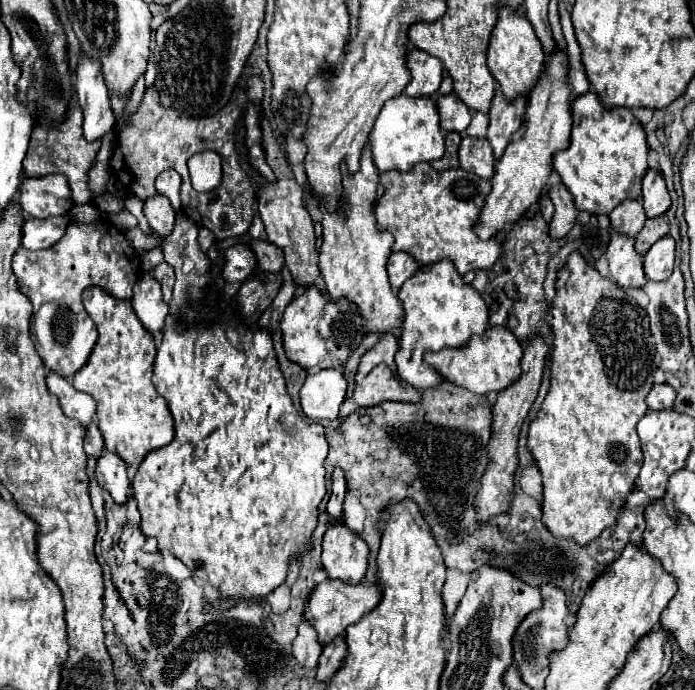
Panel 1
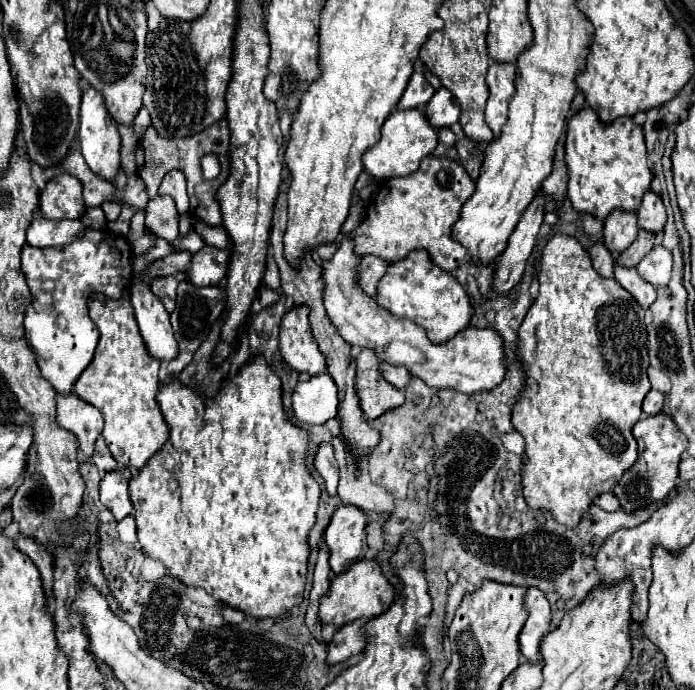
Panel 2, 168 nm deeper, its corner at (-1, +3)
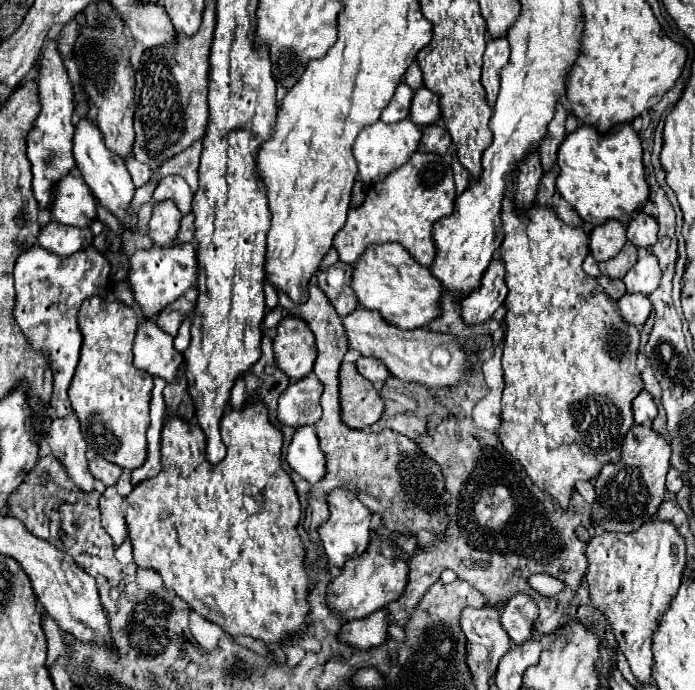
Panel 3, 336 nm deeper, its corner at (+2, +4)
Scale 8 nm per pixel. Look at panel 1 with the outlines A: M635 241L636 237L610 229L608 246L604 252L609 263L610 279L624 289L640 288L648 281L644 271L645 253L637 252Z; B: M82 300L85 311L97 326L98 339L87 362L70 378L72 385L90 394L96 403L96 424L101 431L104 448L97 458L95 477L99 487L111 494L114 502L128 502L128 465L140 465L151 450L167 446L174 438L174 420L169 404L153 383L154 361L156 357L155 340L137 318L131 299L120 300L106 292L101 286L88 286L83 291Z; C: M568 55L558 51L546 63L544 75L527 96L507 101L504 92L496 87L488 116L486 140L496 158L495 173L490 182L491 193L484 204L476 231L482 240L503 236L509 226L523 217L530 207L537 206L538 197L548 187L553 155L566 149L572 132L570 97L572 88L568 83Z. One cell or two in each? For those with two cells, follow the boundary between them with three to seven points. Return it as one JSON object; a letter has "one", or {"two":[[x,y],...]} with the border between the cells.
{"A":"one","B":{"two":[[104,448],[106,447],[114,451],[128,464]]},"C":{"two":[[526,96],[525,119],[519,129],[510,137],[510,142],[498,161]]}}

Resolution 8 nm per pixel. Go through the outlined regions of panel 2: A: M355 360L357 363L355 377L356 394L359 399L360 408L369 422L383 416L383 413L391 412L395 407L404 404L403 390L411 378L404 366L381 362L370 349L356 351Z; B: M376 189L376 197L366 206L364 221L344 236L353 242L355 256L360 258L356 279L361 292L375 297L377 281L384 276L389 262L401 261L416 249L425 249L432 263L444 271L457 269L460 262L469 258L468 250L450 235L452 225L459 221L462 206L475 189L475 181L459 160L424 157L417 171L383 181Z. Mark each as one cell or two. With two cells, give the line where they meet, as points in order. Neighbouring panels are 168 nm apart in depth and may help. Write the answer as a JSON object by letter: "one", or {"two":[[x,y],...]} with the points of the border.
{"A":{"two":[[380,361],[378,365],[379,374],[390,384],[402,390]]},"B":{"two":[[360,258],[365,255],[373,255],[388,262]]}}

